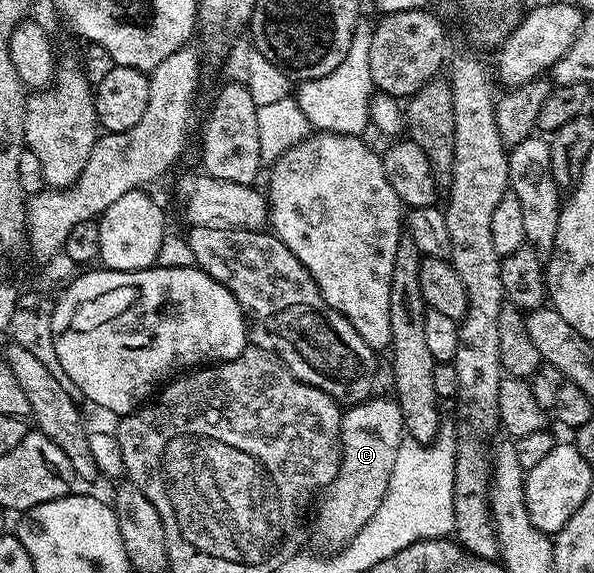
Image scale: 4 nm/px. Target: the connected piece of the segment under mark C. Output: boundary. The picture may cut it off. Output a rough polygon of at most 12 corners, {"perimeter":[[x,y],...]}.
{"perimeter":[[396,399],[341,414],[341,465],[317,536],[340,550],[371,522],[406,435]]}

